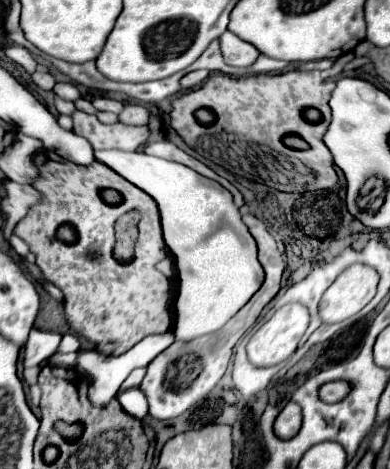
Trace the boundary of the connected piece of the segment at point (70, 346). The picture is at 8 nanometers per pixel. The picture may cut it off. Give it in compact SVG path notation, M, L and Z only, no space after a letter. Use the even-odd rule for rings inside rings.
M65 334L59 344L59 350L63 353L77 352L80 350L80 341L74 334Z

